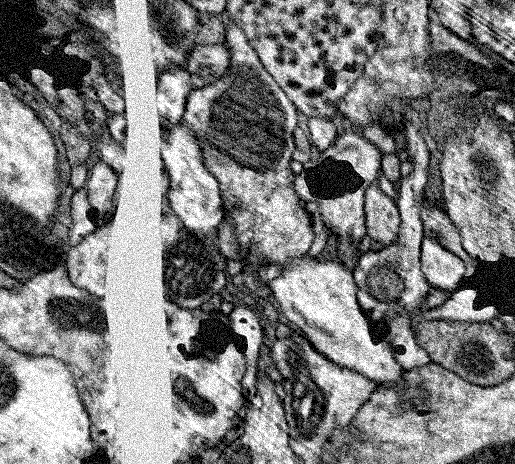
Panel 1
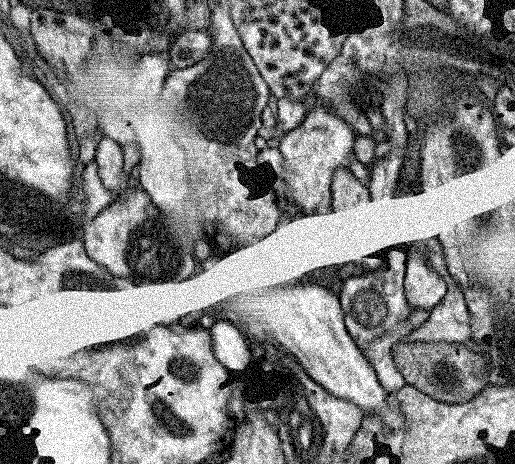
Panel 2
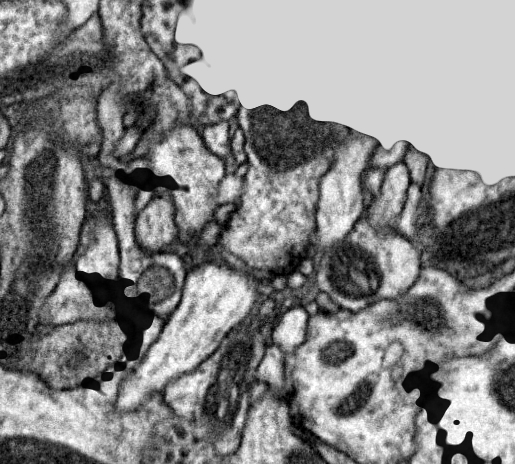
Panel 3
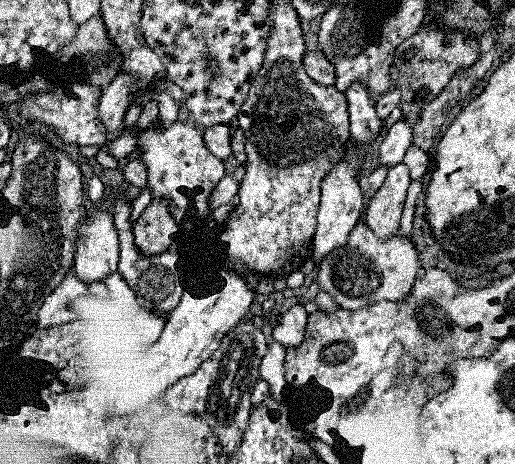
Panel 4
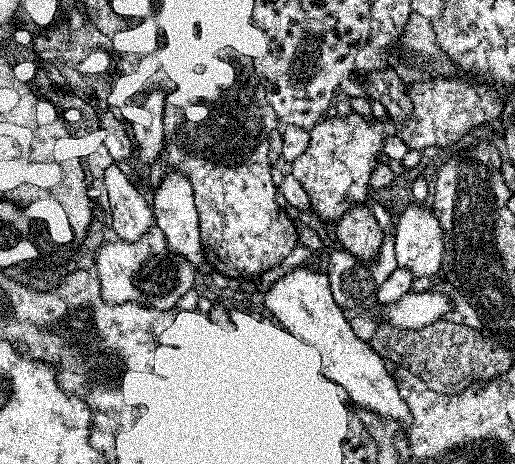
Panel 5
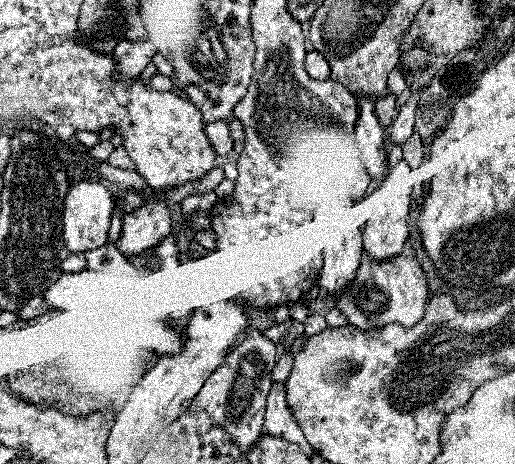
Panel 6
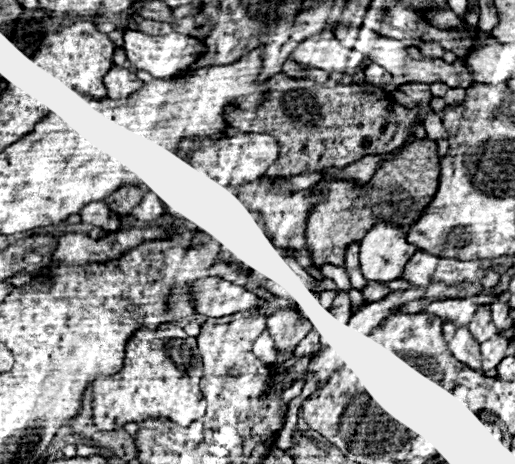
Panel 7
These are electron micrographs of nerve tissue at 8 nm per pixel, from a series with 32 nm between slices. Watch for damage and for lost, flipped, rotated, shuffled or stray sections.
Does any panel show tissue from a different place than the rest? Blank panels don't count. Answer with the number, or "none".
7

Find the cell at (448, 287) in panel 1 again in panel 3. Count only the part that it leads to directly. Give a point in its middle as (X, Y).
(97, 264)

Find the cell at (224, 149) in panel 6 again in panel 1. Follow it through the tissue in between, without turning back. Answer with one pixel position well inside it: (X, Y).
(323, 131)

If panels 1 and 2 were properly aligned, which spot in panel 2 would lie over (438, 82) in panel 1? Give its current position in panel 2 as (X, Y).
(415, 57)

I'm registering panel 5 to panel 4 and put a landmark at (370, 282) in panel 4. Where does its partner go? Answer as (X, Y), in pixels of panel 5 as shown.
(144, 282)

